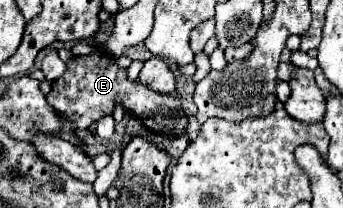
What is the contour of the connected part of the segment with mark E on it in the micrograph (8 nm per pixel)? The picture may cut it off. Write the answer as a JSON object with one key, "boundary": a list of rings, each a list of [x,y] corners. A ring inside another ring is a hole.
{"boundary":[[[96,49],[90,55],[70,57],[66,65],[68,65],[66,73],[52,83],[52,91],[46,95],[46,99],[54,109],[58,109],[62,115],[68,117],[68,121],[76,123],[78,127],[88,129],[100,117],[112,115],[114,107],[120,103],[128,113],[140,119],[140,123],[146,129],[154,133],[178,137],[186,131],[188,115],[184,113],[184,107],[180,105],[176,95],[156,93],[148,89],[146,85],[142,85],[138,79],[130,81],[126,75],[126,69],[118,67],[116,59],[110,53]]]}

